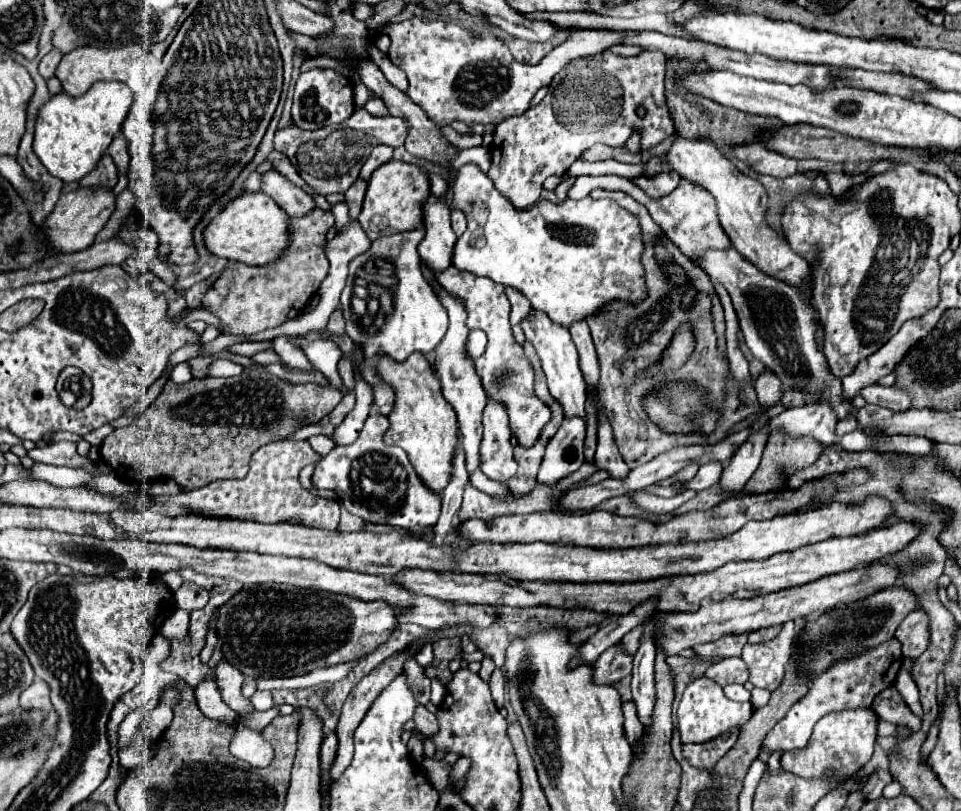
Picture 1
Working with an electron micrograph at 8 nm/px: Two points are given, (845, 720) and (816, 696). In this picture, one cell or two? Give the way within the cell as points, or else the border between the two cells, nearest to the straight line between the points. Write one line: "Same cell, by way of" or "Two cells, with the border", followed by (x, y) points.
Two cells, with the border (784, 752), (805, 748), (813, 734), (815, 725), (825, 715), (835, 711), (853, 710), (860, 706), (871, 708)

